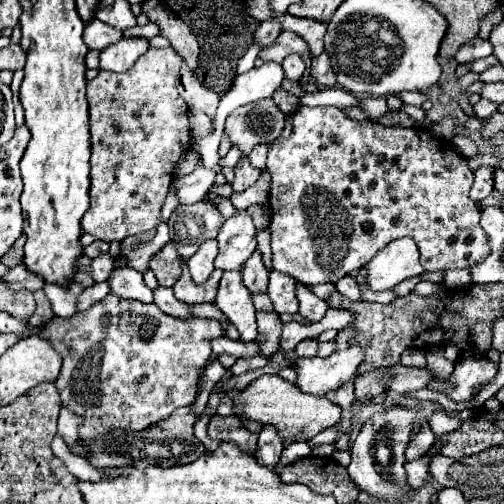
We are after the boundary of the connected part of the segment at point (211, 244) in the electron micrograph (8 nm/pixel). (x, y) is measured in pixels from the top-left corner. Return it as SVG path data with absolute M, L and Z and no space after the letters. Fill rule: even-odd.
M208 239L204 245L200 245L198 253L188 261L188 269L196 283L204 283L210 277L210 273L214 271L216 253L218 253L218 241Z

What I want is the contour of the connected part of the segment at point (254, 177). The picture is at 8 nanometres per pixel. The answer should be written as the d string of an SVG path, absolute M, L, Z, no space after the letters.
M240 159L238 165L234 167L234 173L236 173L236 179L234 179L234 183L232 183L232 189L234 189L236 193L246 191L246 189L248 189L250 185L254 185L254 183L258 181L258 177L260 177L260 171L258 171L256 167L252 167L248 159Z

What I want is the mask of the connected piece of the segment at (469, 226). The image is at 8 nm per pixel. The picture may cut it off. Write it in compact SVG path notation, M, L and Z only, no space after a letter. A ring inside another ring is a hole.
M300 107L290 115L292 121L292 133L286 139L276 139L270 145L268 151L268 165L266 169L272 175L272 187L270 187L270 209L272 209L272 221L270 221L270 231L272 231L272 263L274 269L280 273L286 273L294 277L296 281L304 285L320 285L320 283L336 283L340 277L350 275L364 267L378 251L382 251L390 241L400 239L400 237L412 237L418 243L420 257L422 257L422 267L426 271L446 271L446 269L464 269L478 265L488 257L488 237L484 229L480 227L480 209L476 203L468 197L468 191L472 187L474 175L462 155L458 155L450 143L442 139L434 139L426 129L416 127L416 129L406 129L406 127L384 127L374 121L354 121L344 115L342 109L338 107Z

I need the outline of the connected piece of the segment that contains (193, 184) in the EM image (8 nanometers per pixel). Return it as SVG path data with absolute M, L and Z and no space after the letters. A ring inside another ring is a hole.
M198 167L194 173L174 179L174 183L170 185L170 191L176 193L180 205L192 205L202 201L202 197L208 193L208 189L214 183L214 177L216 173L212 169Z

